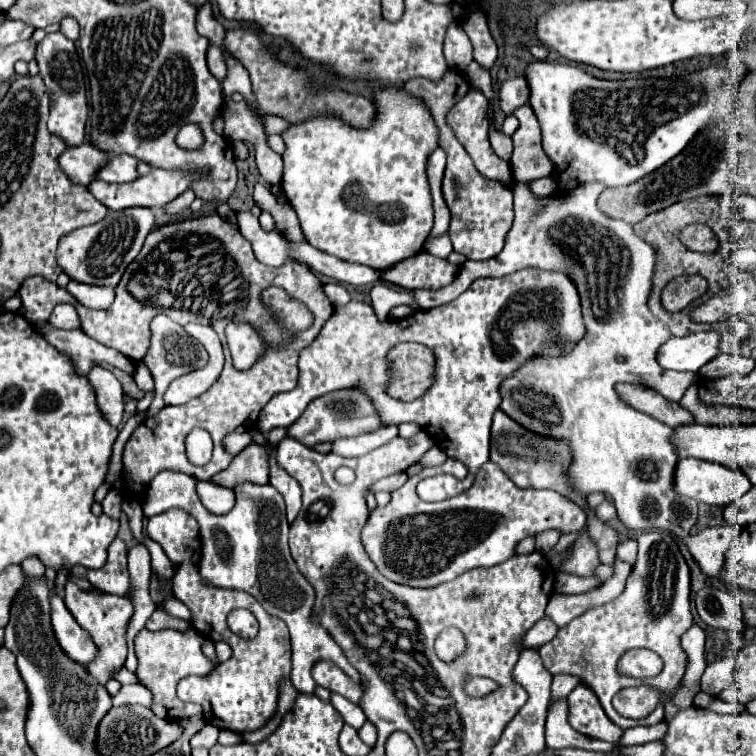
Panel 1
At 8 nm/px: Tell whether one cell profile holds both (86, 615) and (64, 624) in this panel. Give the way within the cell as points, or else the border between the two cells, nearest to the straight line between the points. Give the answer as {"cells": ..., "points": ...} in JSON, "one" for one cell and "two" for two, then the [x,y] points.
{"cells":"two","points":[[63,598],[72,616],[74,616],[82,628],[85,628],[92,635],[93,641],[97,644],[99,650],[96,659],[85,665]]}

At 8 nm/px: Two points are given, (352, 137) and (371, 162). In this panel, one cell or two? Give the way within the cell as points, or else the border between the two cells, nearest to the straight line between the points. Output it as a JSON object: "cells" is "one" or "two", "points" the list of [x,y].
{"cells":"one","points":[[361,150]]}

